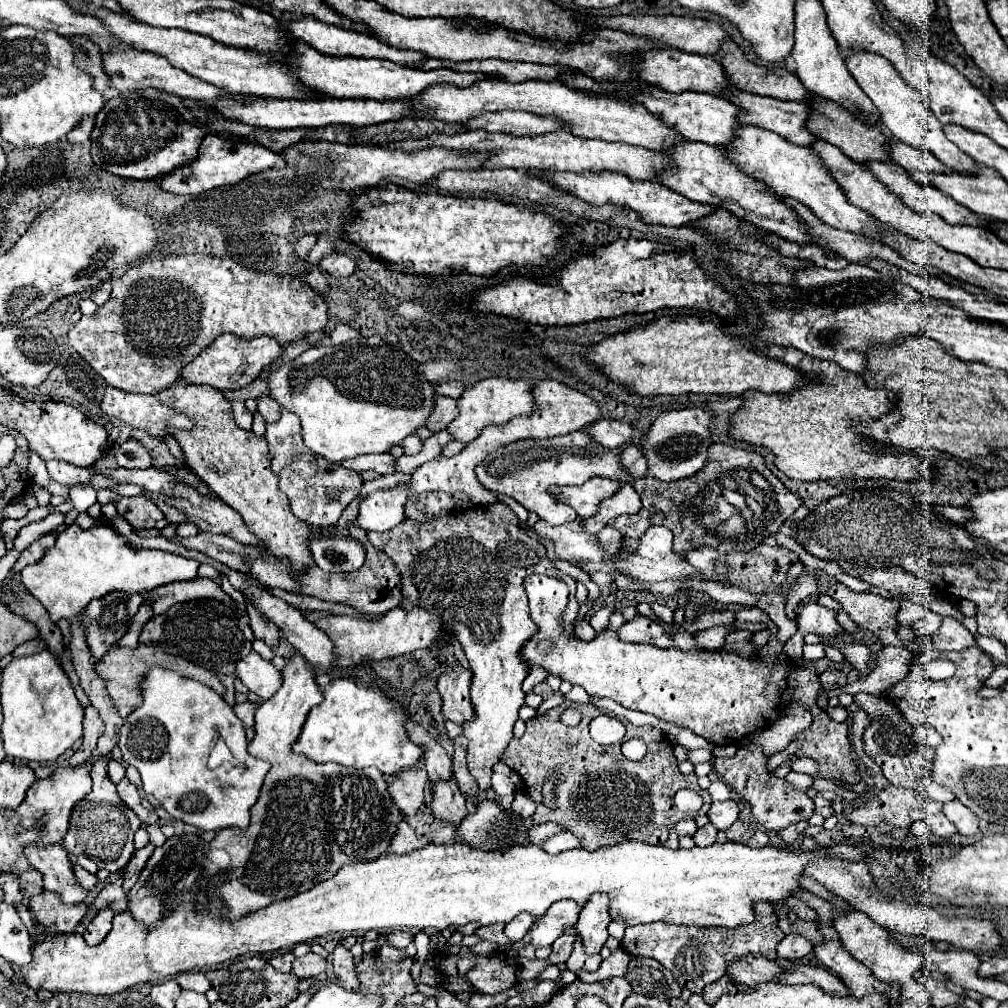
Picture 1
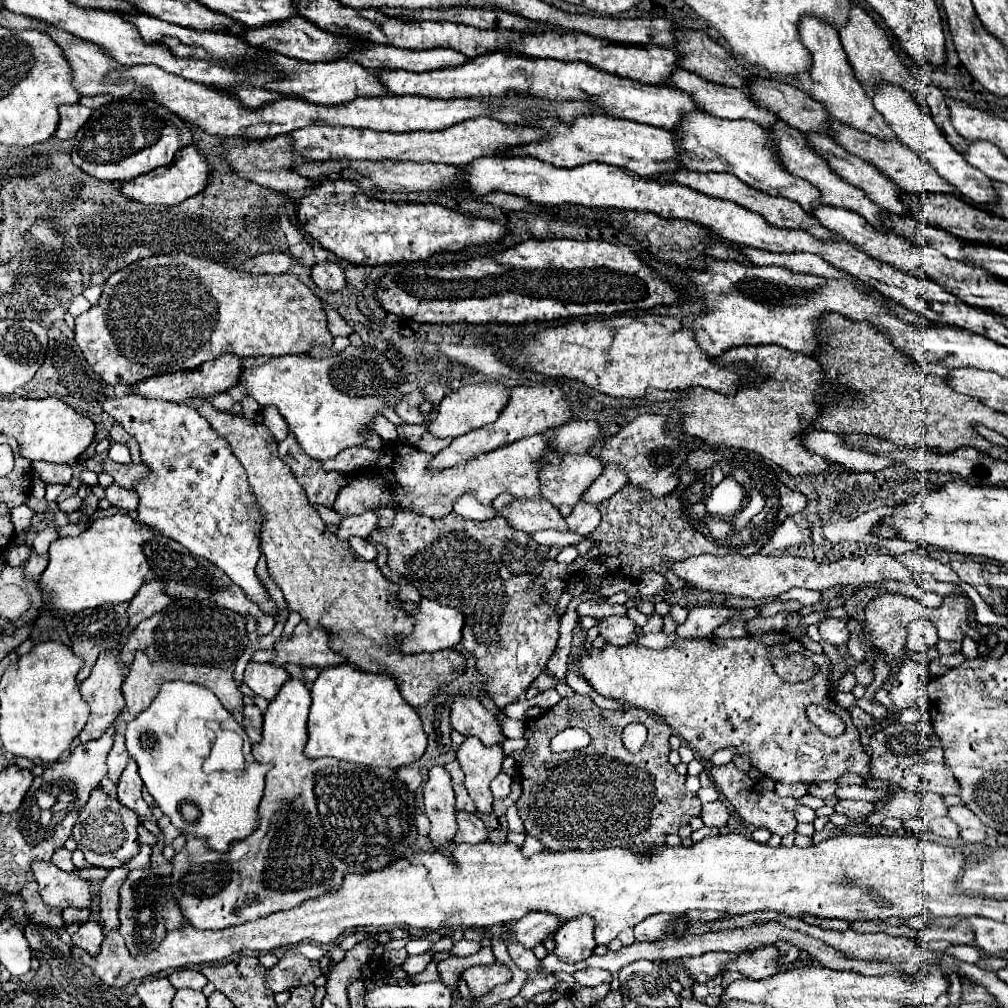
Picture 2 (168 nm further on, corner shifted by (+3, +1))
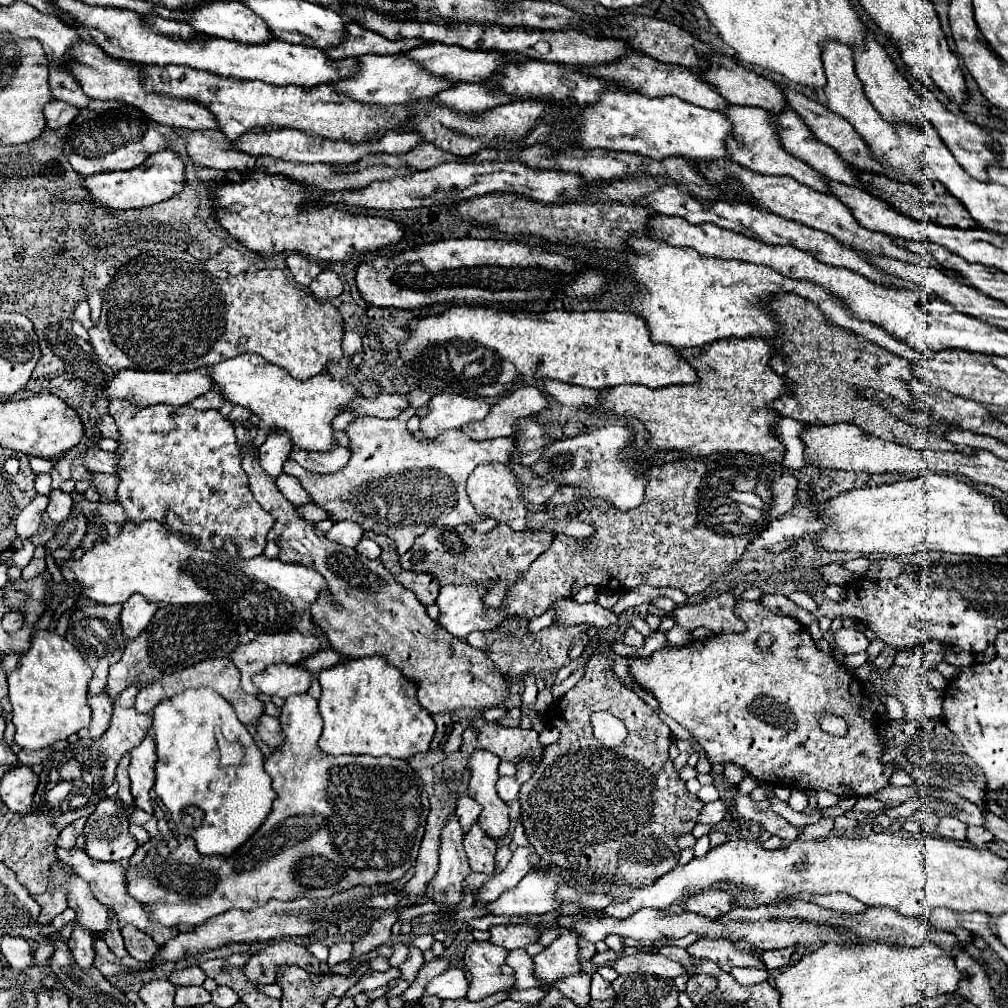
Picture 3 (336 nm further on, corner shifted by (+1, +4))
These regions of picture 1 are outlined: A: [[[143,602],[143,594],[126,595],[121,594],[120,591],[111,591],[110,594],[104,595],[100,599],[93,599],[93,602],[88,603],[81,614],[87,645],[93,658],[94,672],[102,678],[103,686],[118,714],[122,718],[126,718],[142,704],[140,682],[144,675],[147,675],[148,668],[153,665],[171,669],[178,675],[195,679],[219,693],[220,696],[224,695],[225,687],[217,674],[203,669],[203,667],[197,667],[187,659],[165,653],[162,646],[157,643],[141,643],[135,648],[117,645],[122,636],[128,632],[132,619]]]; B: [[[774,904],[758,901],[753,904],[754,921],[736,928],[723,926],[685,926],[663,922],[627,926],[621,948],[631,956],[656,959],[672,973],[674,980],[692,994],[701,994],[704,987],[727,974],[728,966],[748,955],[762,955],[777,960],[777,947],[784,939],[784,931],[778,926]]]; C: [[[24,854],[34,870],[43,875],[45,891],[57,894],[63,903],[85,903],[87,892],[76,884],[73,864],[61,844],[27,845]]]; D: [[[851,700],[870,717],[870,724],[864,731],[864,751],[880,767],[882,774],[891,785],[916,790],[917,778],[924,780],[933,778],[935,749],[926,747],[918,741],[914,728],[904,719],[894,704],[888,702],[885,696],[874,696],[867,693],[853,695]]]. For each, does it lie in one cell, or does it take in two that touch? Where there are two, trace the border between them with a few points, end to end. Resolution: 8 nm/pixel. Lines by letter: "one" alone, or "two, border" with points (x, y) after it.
A: two, border (116, 644), (112, 645), (99, 658), (93, 660)
B: one
C: one
D: one

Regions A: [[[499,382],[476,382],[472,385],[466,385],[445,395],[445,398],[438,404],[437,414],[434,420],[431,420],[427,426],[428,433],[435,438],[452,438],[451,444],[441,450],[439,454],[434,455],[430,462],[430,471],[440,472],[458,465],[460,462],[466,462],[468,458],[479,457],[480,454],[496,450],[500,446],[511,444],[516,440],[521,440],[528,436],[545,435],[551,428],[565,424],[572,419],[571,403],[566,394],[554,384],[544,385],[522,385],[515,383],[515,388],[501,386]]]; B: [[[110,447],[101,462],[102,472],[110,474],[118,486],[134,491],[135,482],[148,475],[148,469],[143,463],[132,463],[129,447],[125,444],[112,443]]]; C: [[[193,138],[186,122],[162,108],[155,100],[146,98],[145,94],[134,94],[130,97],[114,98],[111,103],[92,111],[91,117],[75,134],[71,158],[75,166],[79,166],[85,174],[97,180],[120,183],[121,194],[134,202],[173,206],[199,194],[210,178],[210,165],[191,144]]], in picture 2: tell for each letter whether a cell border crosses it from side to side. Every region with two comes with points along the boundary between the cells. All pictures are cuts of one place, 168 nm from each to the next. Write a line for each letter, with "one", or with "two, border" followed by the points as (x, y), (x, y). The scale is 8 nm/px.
A: two, border (509, 388), (505, 407), (492, 422), (475, 429), (470, 429), (452, 439)
B: two, border (106, 456), (119, 463), (132, 463)
C: two, border (190, 144), (181, 148), (167, 165), (161, 165), (150, 172), (142, 173), (120, 183)

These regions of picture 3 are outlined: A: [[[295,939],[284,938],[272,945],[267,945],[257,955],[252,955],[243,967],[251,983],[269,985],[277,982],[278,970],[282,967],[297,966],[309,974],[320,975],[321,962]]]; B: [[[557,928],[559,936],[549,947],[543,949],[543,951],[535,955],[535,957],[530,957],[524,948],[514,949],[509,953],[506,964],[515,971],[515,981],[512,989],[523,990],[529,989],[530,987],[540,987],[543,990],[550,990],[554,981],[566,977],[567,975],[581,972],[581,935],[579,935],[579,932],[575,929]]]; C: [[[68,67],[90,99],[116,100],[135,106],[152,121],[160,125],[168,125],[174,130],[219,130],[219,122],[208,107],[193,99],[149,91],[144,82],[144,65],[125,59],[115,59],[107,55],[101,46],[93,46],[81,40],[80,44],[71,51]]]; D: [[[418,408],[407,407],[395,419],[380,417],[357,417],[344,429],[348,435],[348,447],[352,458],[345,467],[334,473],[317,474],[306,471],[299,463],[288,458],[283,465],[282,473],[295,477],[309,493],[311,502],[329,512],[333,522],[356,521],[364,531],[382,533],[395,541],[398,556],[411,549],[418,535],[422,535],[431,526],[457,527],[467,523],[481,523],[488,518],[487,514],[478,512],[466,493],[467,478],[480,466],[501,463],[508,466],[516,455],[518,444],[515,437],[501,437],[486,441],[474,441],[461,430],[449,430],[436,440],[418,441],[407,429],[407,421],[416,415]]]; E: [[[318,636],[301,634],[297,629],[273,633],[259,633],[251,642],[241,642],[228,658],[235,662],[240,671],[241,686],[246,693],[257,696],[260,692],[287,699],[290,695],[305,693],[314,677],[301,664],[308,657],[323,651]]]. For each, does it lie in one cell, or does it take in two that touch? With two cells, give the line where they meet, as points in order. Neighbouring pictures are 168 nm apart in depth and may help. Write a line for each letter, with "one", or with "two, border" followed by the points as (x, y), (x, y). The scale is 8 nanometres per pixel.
A: one
B: two, border (532, 957), (534, 972), (544, 982), (539, 986)
C: one
D: one
E: two, border (300, 665), (298, 663), (274, 662), (257, 671), (251, 677), (251, 680), (259, 692)

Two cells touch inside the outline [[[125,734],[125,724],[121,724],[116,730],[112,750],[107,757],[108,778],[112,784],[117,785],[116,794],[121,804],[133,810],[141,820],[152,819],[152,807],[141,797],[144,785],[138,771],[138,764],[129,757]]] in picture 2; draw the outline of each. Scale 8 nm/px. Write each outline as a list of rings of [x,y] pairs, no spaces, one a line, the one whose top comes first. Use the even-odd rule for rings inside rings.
[[[121,724],[116,730],[116,736],[112,750],[107,757],[108,778],[112,784],[118,785],[121,773],[129,763],[129,754],[126,748],[125,724]]]
[[[130,758],[125,770],[121,773],[116,794],[118,794],[119,802],[127,809],[133,810],[138,818],[152,819],[152,807],[141,797],[142,788],[144,785],[138,771],[138,764]]]

